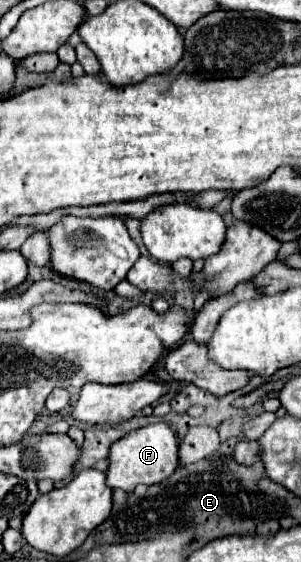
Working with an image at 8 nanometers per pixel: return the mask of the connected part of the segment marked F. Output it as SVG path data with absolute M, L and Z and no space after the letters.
M159 421L153 425L139 427L127 435L123 435L119 441L115 441L109 449L109 469L107 469L107 485L111 489L123 489L133 491L139 483L143 485L155 485L167 479L179 465L177 459L177 447L179 439L173 433L173 429Z

